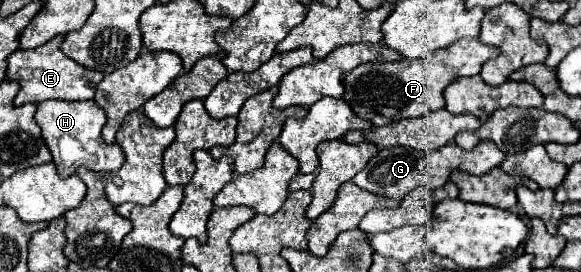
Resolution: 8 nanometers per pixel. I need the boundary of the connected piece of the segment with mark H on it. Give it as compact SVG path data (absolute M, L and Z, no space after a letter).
M47 100L37 106L37 124L43 130L43 140L53 154L53 162L61 178L71 176L77 168L87 166L95 172L115 172L123 166L123 150L119 144L107 144L101 138L101 128L105 126L105 110L95 104L95 100L85 102L61 102Z

